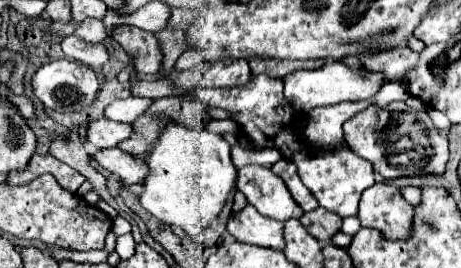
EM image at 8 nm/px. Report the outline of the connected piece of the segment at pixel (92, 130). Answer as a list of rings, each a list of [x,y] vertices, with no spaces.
[[[101,117],[97,121],[91,121],[87,127],[87,143],[95,149],[107,149],[115,147],[127,137],[131,137],[133,125],[131,123],[119,123],[107,117]]]

